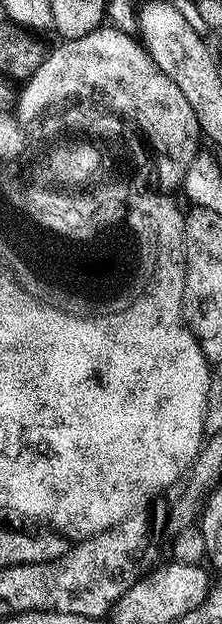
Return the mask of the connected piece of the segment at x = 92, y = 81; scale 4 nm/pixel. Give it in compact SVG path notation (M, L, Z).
M106 29L93 30L88 36L80 36L71 42L63 41L58 44L62 46L43 57L40 68L36 68L34 75L17 91L16 103L21 107L21 118L34 118L43 107L69 95L87 95L93 90L106 93L113 106L142 123L155 146L162 151L165 161L156 167L157 189L177 191L183 185L189 165L200 153L200 131L192 104L184 100L184 92L158 70L153 57L137 41L134 43L118 30Z

